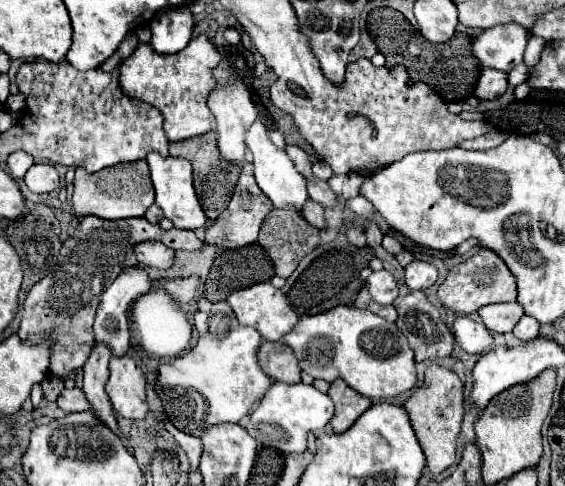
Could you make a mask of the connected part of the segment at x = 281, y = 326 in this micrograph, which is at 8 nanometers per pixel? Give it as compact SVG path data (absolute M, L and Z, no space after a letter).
M259 282L259 284L253 284L249 288L233 292L229 296L229 304L231 304L237 320L245 326L251 326L251 328L259 330L265 340L281 340L299 322L299 316L295 314L295 310L287 302L285 294L279 288L275 288L271 282Z

